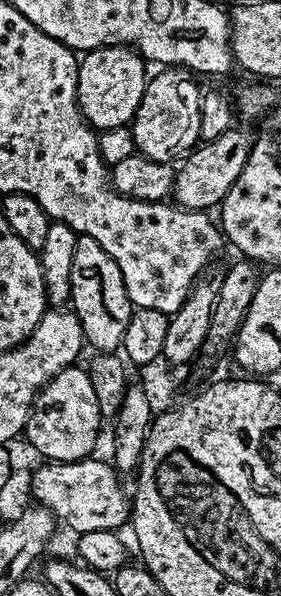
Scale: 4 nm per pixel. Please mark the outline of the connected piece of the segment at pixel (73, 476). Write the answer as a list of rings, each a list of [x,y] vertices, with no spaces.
[[[96,456],[80,459],[79,462],[54,462],[40,464],[32,474],[32,494],[39,505],[47,508],[57,523],[69,526],[73,535],[86,532],[121,529],[120,525],[130,518],[130,494],[124,491],[121,475],[115,465],[99,462]]]

